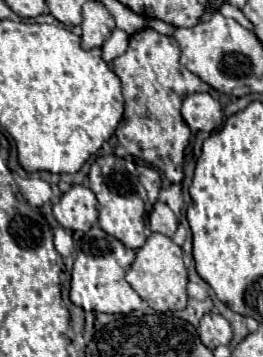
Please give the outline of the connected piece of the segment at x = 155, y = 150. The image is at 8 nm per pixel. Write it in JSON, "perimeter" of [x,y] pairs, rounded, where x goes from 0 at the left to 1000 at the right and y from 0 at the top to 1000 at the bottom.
{"perimeter":[[[548,78],[494,101],[487,140],[418,174],[426,202],[464,230],[471,319],[441,359],[456,409],[513,443],[608,471],[654,515],[692,515],[700,423],[722,359],[688,325],[692,280],[738,258],[791,258],[798,241],[684,185],[684,134],[654,101]]]}

